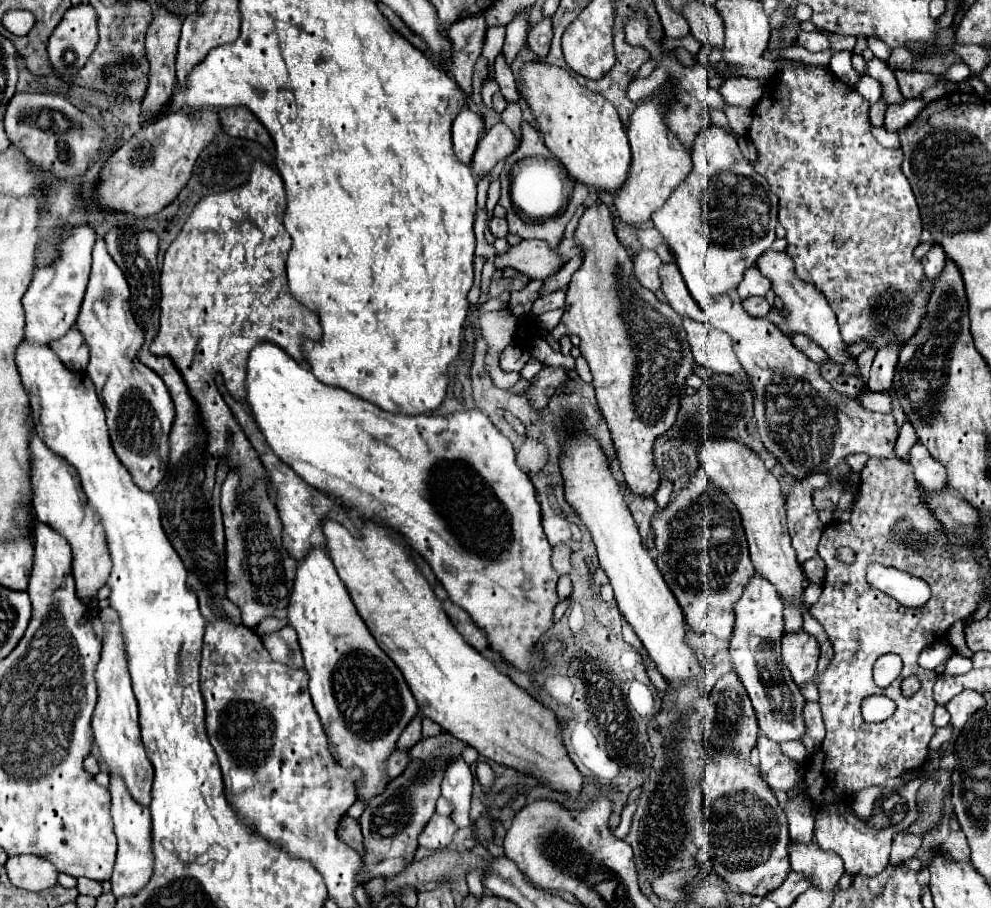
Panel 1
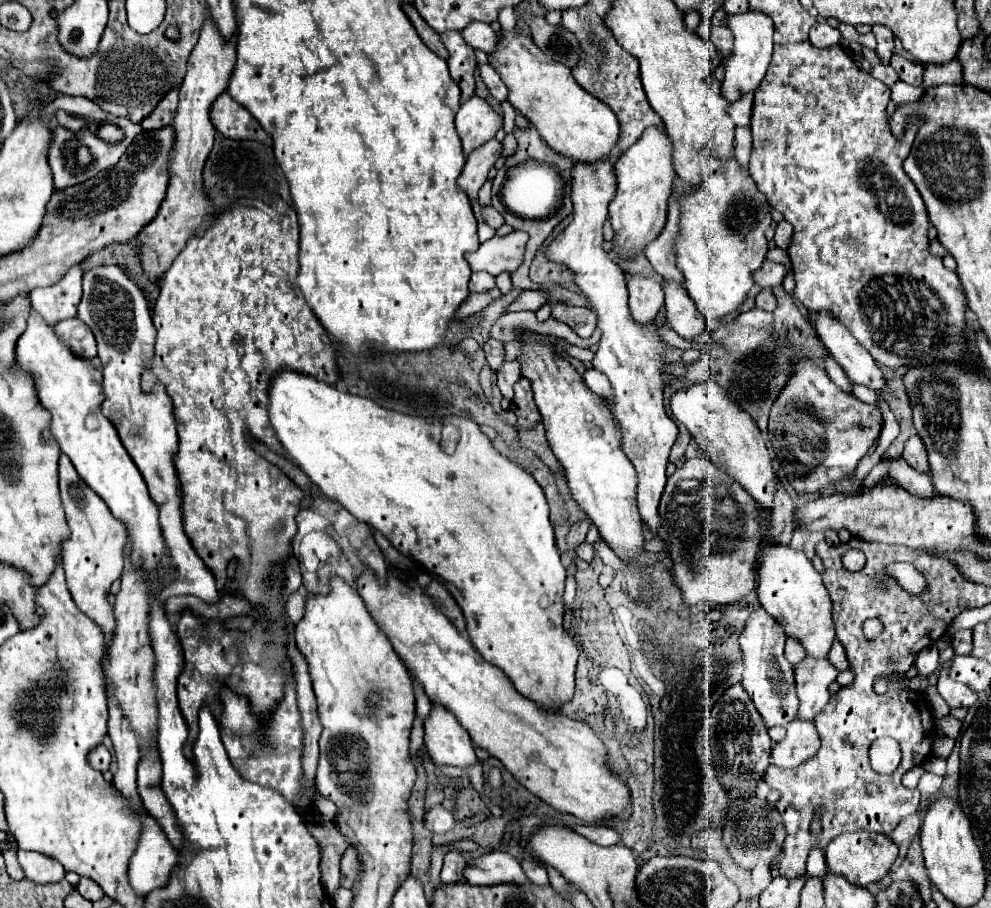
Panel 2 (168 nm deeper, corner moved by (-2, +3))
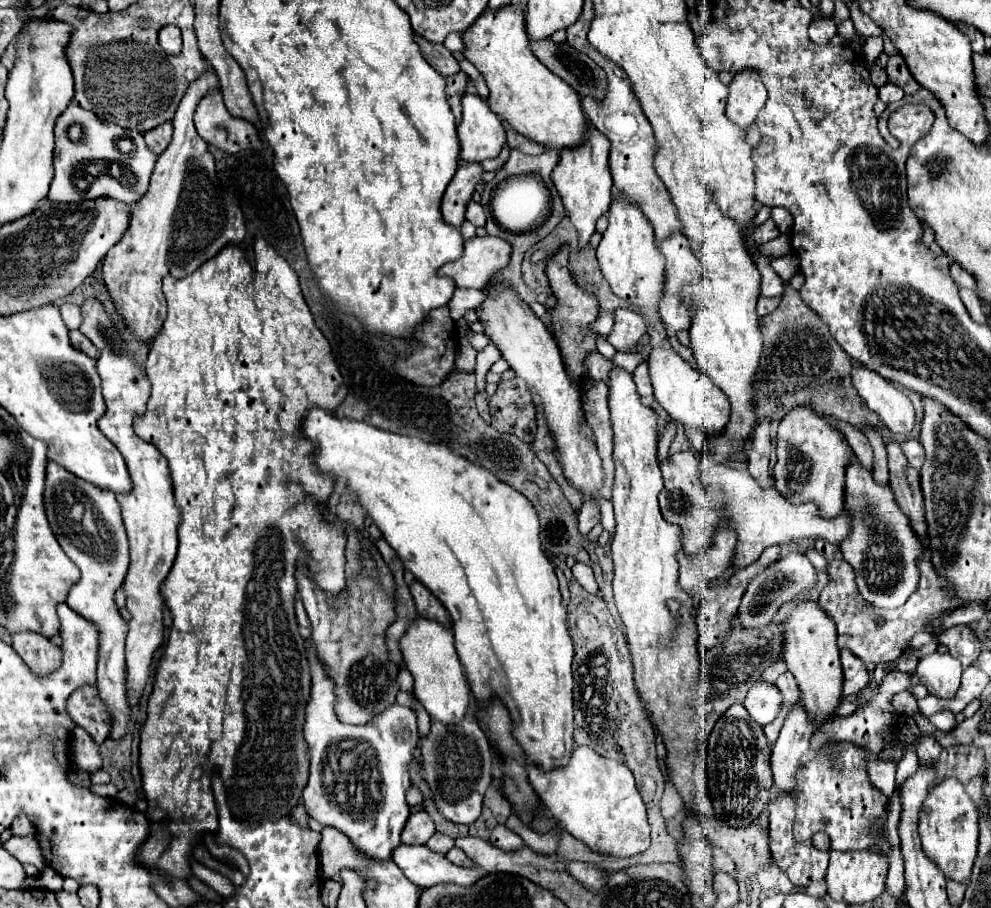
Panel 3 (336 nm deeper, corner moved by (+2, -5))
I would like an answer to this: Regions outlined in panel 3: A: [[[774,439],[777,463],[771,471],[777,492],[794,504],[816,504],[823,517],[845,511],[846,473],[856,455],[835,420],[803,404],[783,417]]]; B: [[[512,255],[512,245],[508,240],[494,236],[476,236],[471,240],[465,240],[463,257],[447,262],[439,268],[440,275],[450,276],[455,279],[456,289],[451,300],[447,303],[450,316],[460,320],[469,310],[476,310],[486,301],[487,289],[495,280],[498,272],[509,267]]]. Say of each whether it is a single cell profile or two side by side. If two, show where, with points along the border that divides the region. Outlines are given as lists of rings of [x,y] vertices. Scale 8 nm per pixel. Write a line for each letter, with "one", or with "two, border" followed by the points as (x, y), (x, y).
A: one
B: two, border (456, 287), (473, 287), (486, 290)

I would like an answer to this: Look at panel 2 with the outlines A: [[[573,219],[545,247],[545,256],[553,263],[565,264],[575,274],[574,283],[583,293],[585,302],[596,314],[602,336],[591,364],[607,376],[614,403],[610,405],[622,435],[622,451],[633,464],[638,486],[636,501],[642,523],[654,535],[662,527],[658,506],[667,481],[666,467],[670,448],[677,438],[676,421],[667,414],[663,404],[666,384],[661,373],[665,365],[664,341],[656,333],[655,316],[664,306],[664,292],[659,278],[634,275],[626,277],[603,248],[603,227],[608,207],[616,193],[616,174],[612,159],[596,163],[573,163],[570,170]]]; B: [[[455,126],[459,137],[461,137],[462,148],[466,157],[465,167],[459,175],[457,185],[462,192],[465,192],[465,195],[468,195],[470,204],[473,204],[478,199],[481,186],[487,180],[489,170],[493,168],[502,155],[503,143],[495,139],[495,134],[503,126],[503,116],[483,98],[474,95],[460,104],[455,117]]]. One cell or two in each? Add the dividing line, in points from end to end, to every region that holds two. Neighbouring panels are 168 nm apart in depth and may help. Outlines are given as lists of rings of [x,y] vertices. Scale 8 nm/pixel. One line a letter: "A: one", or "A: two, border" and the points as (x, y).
A: two, border (627, 278), (625, 284), (630, 315), (638, 323), (653, 323)
B: two, border (494, 139), (489, 139), (481, 146), (475, 148), (466, 157)

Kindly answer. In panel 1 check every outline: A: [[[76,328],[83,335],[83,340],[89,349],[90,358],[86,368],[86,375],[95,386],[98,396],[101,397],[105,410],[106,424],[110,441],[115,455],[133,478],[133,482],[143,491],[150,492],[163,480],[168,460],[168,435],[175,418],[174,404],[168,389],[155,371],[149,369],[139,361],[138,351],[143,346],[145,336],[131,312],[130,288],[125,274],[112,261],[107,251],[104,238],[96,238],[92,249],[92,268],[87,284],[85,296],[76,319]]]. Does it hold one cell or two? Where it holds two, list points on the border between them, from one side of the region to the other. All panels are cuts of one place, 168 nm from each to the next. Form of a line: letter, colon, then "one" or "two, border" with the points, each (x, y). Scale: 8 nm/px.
A: one

